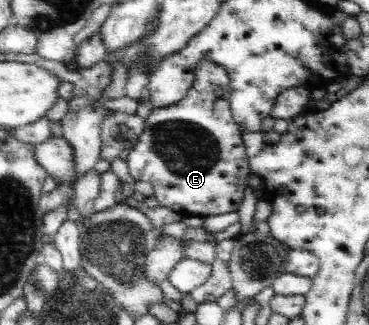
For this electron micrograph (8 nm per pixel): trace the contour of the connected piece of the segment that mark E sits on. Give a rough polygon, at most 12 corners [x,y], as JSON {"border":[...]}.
{"border":[[198,61],[125,159],[159,205],[237,212],[251,170],[229,75]]}

